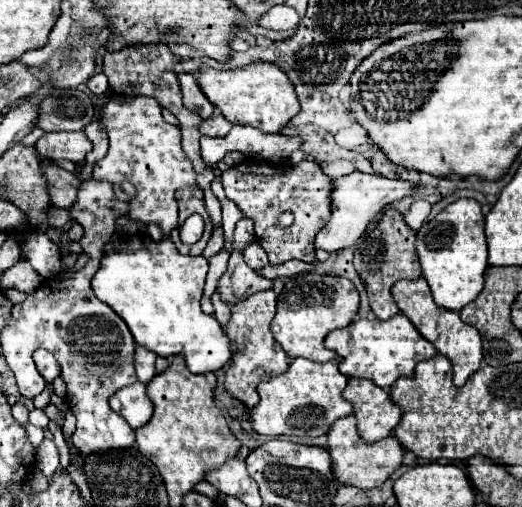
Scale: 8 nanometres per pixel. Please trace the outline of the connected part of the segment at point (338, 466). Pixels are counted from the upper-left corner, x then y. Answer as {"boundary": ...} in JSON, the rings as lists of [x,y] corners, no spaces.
{"boundary":[[[347,415],[347,417],[335,421],[335,425],[331,425],[331,429],[327,431],[327,447],[325,449],[331,455],[331,469],[333,469],[333,477],[337,477],[337,483],[353,485],[363,491],[385,483],[389,479],[389,475],[401,465],[401,459],[405,453],[395,437],[385,437],[371,445],[363,443],[357,433],[353,415]]]}

